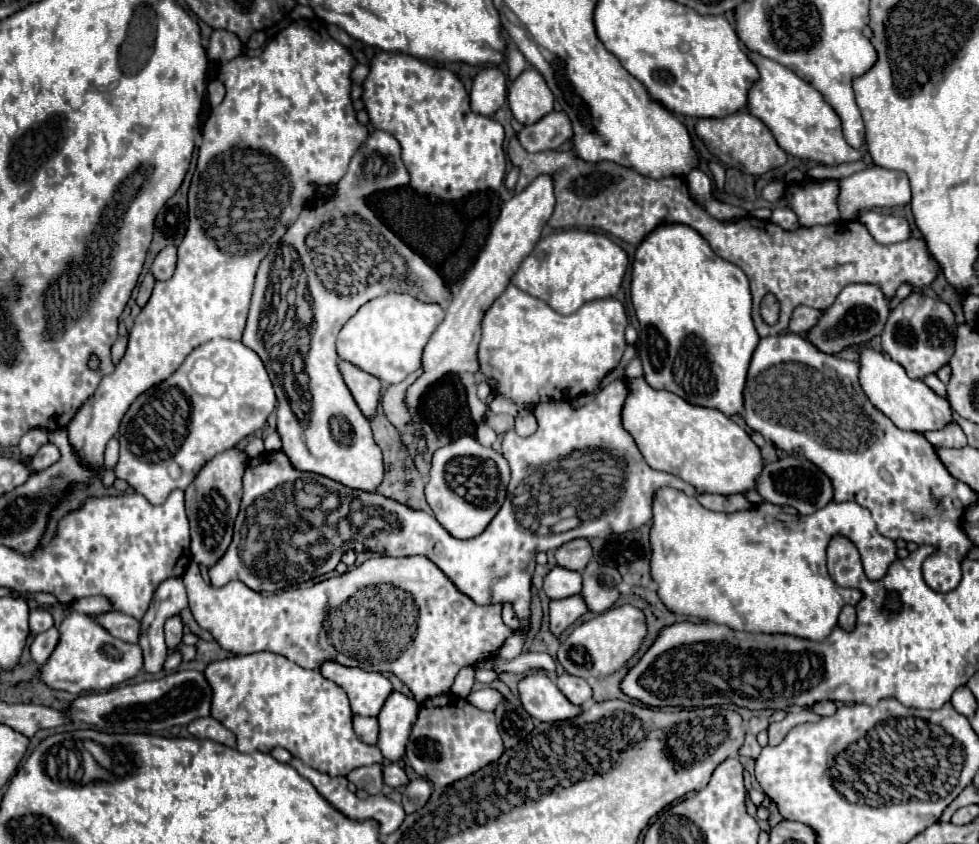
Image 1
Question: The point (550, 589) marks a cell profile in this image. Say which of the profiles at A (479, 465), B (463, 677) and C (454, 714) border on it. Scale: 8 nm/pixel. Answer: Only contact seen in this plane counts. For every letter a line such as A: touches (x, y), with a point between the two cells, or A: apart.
A: apart
B: apart
C: apart

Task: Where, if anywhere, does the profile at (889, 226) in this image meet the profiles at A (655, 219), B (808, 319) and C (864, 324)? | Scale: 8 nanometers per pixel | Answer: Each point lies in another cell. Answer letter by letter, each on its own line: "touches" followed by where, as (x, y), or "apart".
A: touches (875, 238)
B: apart
C: apart

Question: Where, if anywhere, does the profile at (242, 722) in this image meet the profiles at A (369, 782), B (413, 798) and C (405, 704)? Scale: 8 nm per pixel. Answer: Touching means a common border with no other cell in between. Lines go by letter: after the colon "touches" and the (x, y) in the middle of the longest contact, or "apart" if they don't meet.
A: touches (364, 766)
B: apart
C: touches (381, 753)

